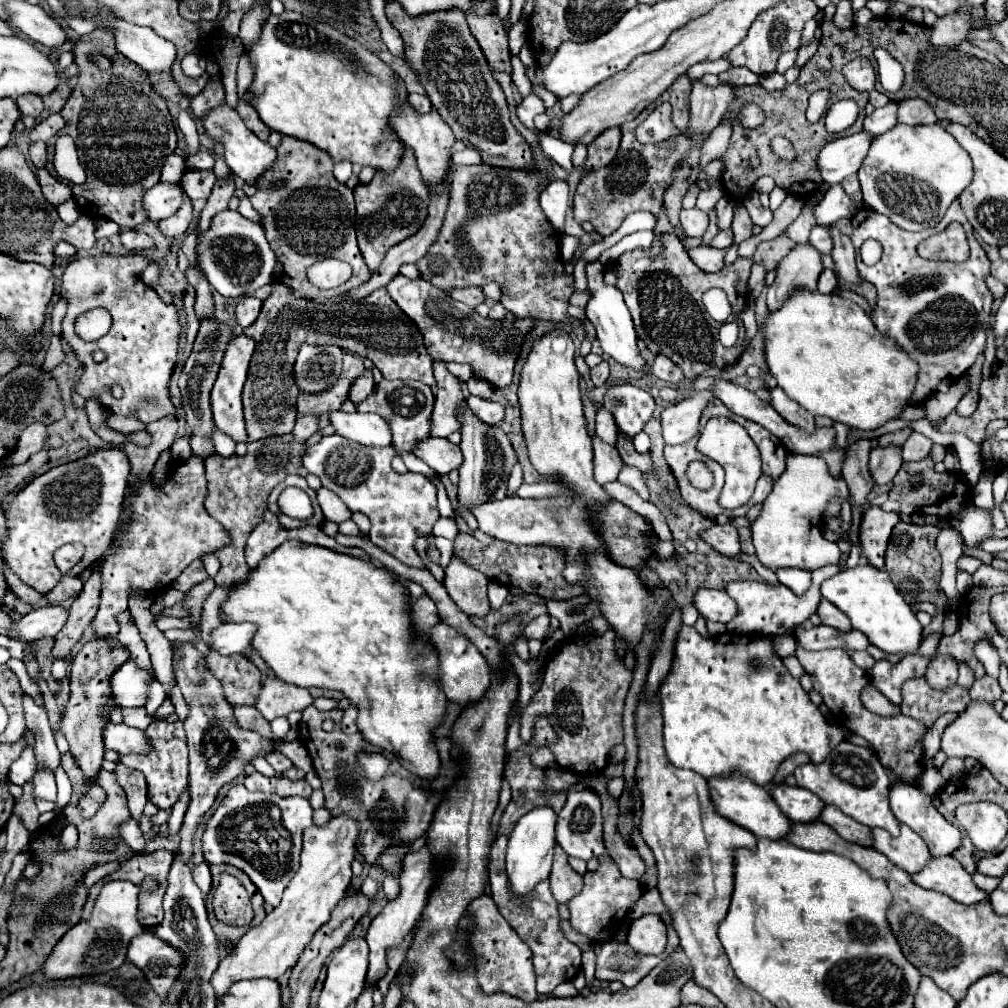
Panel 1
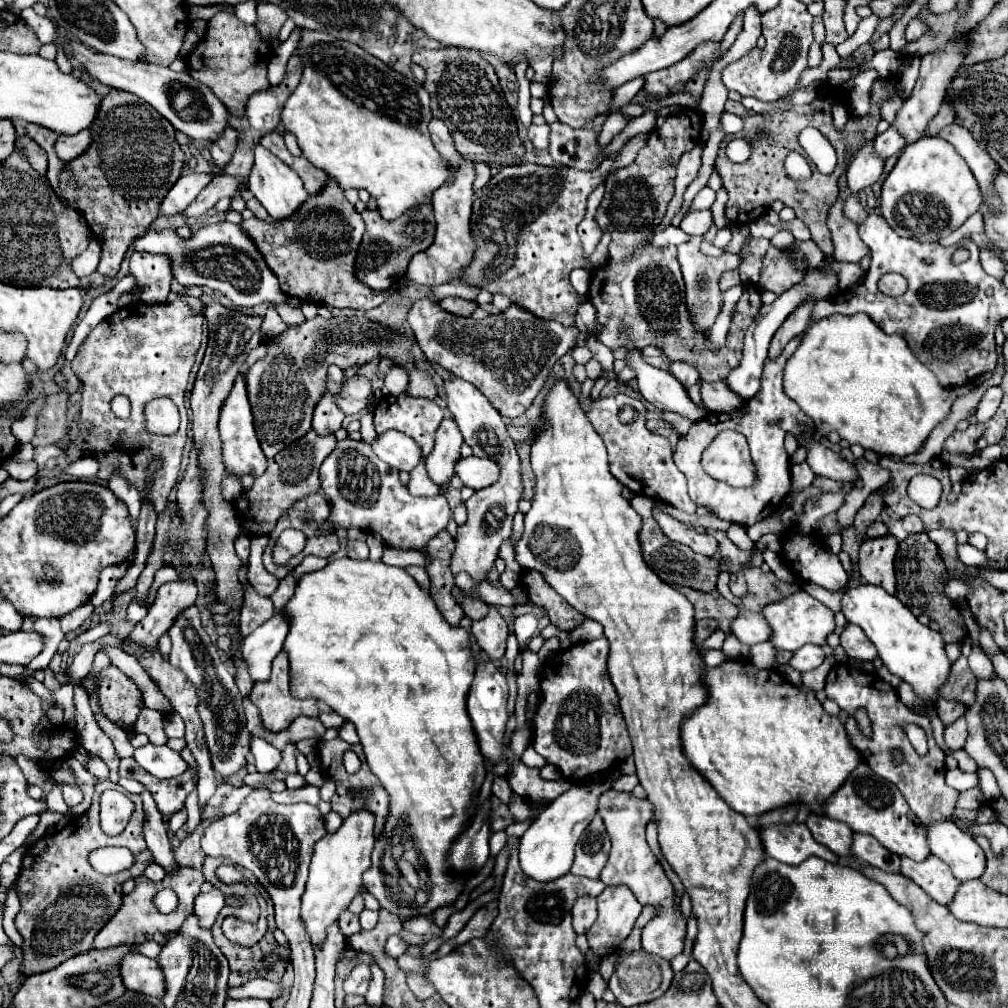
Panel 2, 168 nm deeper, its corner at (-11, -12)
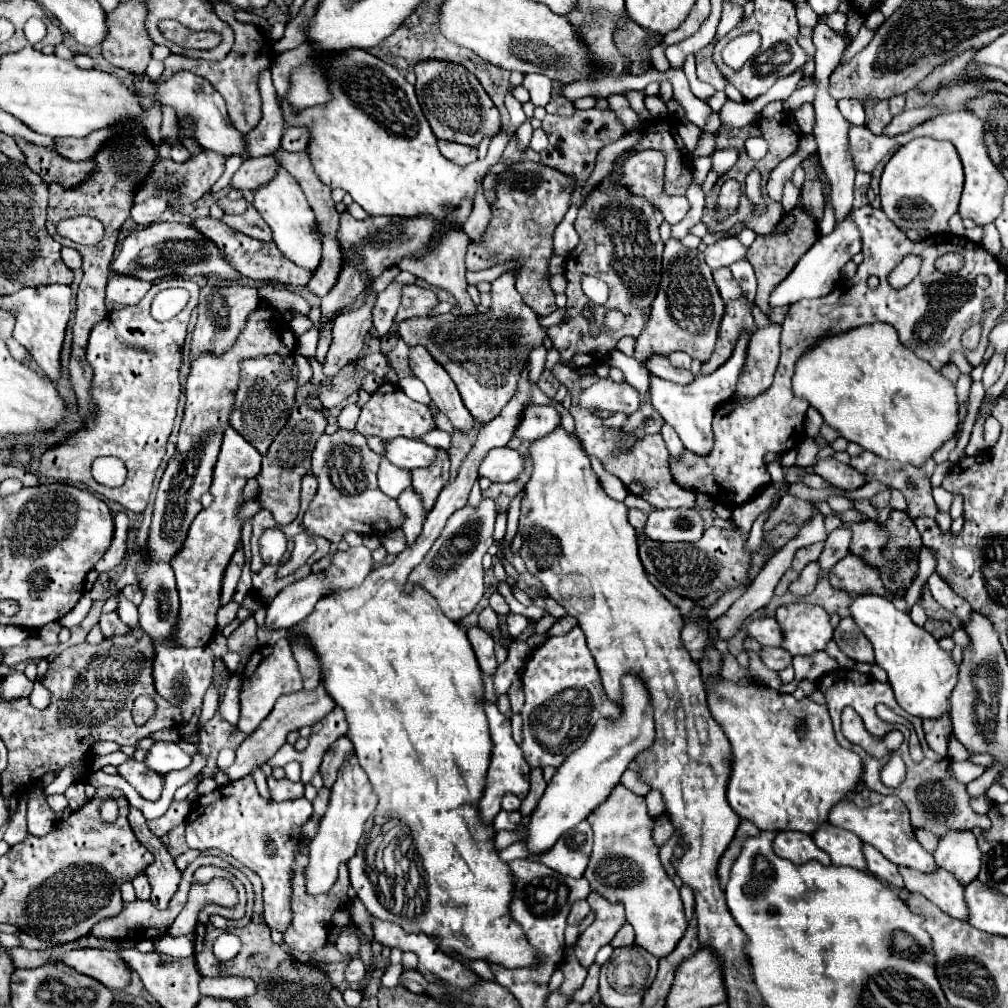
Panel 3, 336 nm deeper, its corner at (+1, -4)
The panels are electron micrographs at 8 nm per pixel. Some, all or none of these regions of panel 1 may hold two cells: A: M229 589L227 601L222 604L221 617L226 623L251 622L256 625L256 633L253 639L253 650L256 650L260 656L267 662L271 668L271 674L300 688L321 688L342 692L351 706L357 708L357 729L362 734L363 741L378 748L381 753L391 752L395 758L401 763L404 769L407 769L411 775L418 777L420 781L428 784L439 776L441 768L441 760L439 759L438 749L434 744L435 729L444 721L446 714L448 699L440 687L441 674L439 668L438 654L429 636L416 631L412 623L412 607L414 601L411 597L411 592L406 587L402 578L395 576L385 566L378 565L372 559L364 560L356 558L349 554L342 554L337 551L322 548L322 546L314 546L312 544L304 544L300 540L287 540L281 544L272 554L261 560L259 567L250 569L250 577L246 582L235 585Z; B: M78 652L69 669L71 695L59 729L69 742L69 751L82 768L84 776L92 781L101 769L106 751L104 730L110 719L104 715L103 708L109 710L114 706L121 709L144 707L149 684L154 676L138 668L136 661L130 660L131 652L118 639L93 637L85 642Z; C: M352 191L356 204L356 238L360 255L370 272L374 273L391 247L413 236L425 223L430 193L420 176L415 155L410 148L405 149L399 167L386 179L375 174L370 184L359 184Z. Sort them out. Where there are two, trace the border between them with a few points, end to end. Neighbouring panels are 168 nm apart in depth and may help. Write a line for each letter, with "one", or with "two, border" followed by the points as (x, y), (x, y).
A: one
B: two, border (129, 659), (111, 676), (110, 685), (116, 705)
C: one

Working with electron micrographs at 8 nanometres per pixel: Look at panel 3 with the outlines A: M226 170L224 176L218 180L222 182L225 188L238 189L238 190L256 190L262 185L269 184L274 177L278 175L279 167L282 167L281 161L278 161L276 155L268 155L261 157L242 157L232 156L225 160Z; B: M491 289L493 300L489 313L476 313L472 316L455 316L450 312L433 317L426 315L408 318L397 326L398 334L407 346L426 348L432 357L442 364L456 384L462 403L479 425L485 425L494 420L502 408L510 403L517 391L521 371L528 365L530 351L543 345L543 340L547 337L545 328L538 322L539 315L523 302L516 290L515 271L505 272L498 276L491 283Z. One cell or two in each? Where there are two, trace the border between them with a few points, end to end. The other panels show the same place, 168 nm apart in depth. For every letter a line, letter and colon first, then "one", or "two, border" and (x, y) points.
A: two, border (243, 159), (232, 175), (229, 182), (230, 187)
B: one

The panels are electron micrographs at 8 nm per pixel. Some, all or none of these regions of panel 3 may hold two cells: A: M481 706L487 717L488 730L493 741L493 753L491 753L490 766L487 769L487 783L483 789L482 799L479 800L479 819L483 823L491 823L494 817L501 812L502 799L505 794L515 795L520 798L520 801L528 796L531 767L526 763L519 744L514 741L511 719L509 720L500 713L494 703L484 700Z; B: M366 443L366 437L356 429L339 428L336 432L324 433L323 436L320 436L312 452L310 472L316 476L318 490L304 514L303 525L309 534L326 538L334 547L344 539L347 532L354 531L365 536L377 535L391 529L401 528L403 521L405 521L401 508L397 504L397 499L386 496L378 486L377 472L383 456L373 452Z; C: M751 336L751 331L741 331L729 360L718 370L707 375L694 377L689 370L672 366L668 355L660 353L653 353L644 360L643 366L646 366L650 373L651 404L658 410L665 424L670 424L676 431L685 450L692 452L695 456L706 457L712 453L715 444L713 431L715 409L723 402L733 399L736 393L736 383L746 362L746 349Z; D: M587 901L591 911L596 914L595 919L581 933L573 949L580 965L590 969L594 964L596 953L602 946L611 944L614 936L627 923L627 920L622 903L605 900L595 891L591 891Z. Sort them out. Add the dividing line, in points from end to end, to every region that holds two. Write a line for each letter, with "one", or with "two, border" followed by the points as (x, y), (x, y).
A: one
B: one
C: two, border (650, 375), (657, 375), (678, 384), (690, 383), (695, 377)
D: one

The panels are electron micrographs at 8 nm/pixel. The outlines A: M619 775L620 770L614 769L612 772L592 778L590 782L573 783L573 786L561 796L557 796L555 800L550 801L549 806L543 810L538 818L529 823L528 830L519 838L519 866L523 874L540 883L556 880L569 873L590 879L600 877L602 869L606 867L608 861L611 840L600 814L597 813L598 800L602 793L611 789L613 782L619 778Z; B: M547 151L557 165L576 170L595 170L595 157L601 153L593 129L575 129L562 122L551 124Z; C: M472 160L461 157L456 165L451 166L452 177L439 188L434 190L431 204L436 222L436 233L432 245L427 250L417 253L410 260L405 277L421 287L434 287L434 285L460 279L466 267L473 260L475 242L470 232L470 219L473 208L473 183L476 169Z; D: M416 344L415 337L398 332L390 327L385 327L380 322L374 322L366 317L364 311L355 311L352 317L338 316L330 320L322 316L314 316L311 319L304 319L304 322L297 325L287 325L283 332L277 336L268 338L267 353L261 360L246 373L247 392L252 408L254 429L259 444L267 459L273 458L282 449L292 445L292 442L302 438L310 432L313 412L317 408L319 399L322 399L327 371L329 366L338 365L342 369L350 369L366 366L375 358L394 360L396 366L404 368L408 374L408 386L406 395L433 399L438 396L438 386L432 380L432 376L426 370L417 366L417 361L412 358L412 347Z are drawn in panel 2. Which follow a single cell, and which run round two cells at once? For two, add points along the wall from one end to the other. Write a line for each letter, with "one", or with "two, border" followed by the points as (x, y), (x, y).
A: two, border (596, 812), (577, 839), (570, 872)
B: one
C: one
D: one

